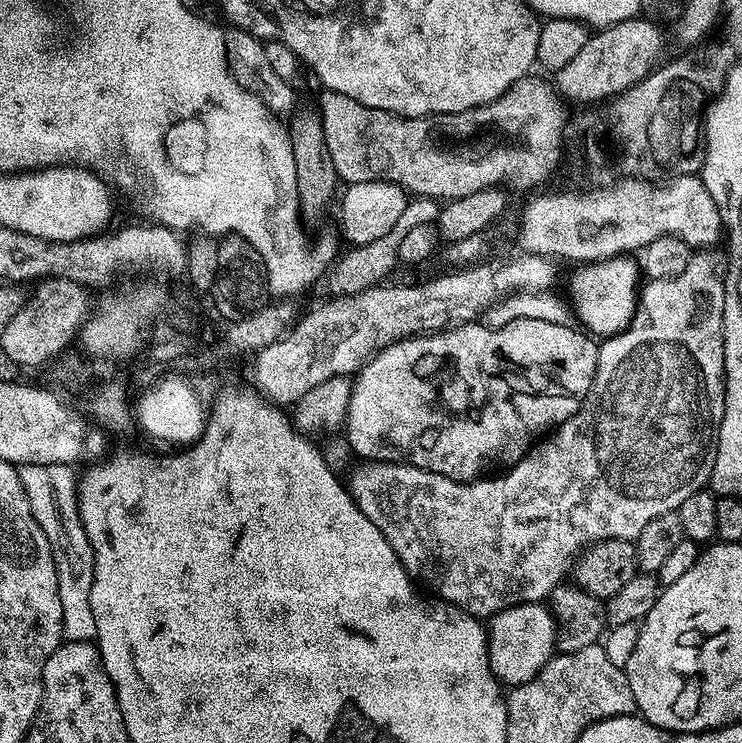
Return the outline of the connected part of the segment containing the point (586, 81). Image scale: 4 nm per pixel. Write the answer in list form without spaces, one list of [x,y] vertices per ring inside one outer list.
[[[633,18],[593,31],[582,50],[555,73],[556,91],[564,98],[573,96],[576,100],[604,102],[642,82],[661,63],[664,36],[660,28],[654,19]]]

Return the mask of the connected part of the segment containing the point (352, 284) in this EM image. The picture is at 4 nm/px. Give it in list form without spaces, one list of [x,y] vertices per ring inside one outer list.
[[[419,196],[409,199],[406,210],[394,222],[394,226],[382,238],[374,238],[374,242],[363,246],[352,246],[347,250],[348,253],[341,255],[339,259],[331,265],[327,273],[329,293],[332,296],[349,296],[358,294],[367,288],[374,288],[383,285],[389,279],[388,275],[392,272],[392,267],[397,267],[398,245],[401,244],[402,238],[408,231],[414,230],[414,226],[426,226],[427,224],[435,225],[436,219],[440,216],[442,204],[439,199],[431,196]]]

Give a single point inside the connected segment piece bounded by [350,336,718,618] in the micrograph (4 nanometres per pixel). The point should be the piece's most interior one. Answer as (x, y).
(619, 461)

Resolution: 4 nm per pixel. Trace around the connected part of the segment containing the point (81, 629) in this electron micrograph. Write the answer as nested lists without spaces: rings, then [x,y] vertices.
[[[22,464],[19,465],[22,490],[30,502],[30,510],[50,542],[54,566],[58,574],[58,598],[62,602],[64,640],[92,642],[96,639],[94,610],[90,610],[90,586],[94,582],[94,554],[90,538],[82,526],[78,472],[71,464]]]

